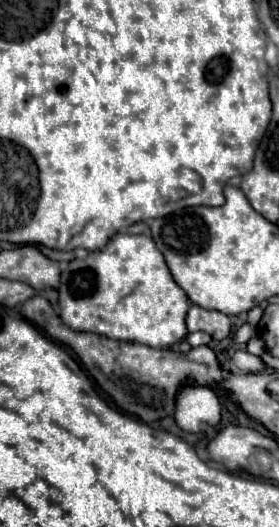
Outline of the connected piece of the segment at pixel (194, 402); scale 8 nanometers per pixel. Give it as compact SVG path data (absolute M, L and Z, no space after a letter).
M185 385L177 395L175 421L189 433L199 433L205 425L215 427L221 421L219 397L207 387Z

